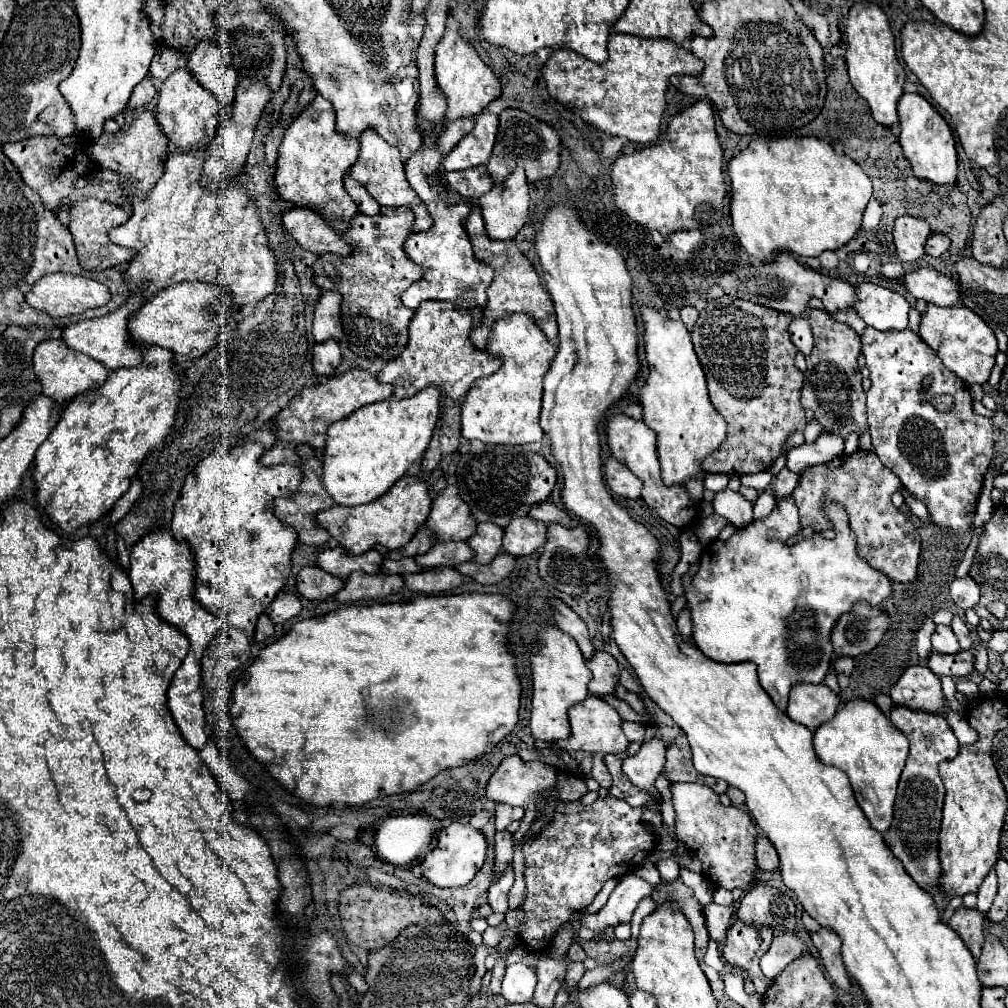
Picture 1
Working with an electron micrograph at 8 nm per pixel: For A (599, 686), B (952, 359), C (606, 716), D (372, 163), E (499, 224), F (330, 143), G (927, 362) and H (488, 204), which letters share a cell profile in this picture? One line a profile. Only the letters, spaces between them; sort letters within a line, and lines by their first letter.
A
B
C
D
E H
F
G

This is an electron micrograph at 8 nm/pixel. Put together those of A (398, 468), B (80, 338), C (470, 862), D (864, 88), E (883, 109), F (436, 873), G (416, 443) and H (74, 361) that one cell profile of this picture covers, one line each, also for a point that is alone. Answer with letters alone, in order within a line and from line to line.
A G
B
C F
D E
H

